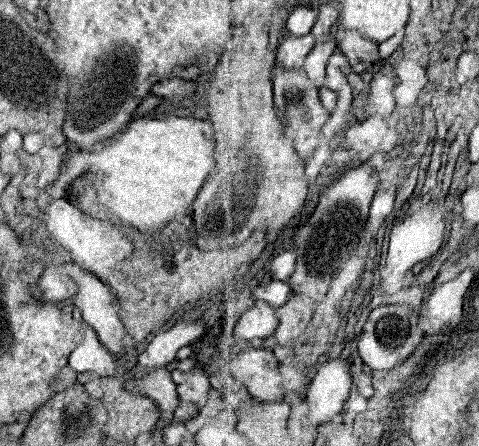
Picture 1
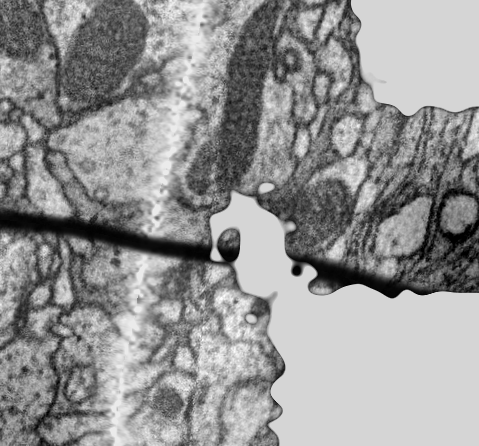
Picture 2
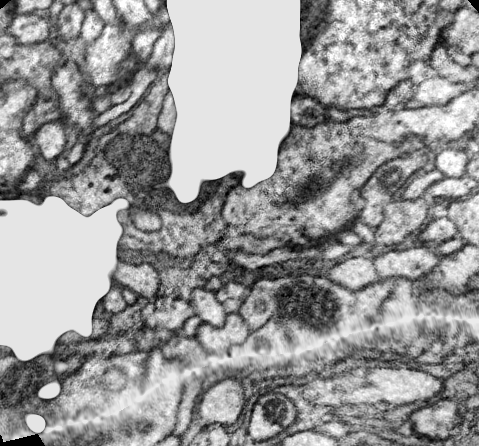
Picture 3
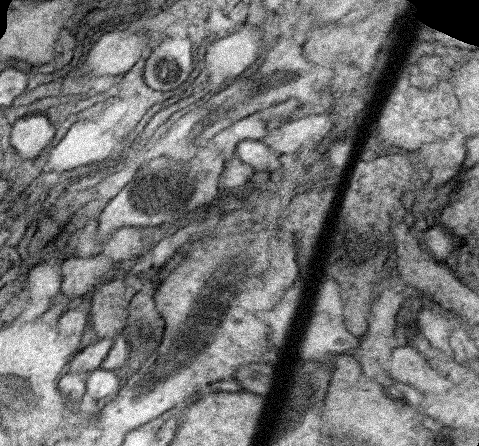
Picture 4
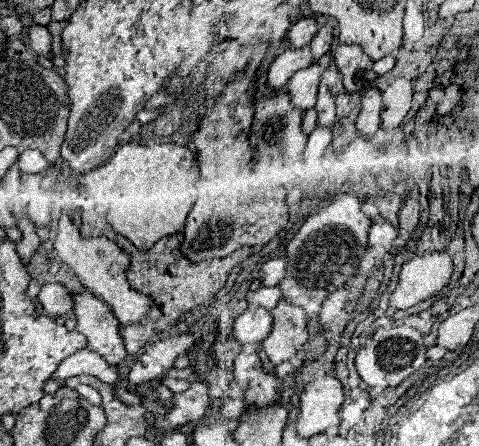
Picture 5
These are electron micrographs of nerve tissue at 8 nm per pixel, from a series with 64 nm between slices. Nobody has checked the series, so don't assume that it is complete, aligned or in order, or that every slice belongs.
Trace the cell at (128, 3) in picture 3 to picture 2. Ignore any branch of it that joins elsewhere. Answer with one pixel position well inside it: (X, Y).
(5, 140)

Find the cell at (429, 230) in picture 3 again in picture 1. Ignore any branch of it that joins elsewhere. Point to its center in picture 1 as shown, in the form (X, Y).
(363, 52)

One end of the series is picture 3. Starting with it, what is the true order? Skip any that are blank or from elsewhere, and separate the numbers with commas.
3, 4, 2, 1, 5

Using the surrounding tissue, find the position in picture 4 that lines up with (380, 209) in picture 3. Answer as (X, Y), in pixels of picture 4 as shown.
(138, 313)

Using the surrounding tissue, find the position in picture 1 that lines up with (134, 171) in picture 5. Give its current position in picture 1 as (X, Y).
(151, 147)

